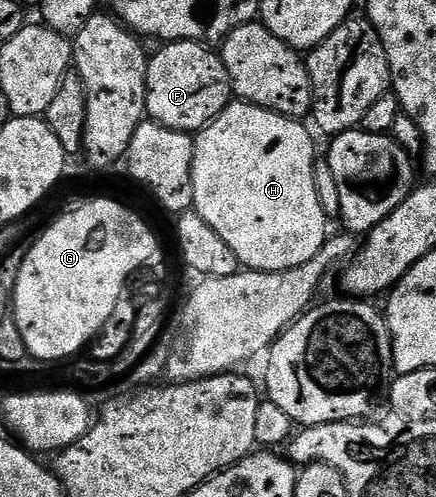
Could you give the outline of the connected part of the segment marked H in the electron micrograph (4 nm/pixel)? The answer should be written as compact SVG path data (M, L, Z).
M231 100L224 112L215 121L210 122L203 129L197 130L194 137L194 162L192 163L192 183L194 184L194 207L193 212L200 214L204 223L232 247L232 251L238 256L239 262L247 270L259 273L271 273L272 271L284 271L292 267L300 267L320 251L320 247L325 243L328 236L326 224L328 218L324 207L320 207L320 199L316 195L316 179L314 178L314 141L310 138L310 133L305 129L301 120L293 117L285 117L279 113L273 113L267 109L261 109L255 105L248 104L247 101Z

